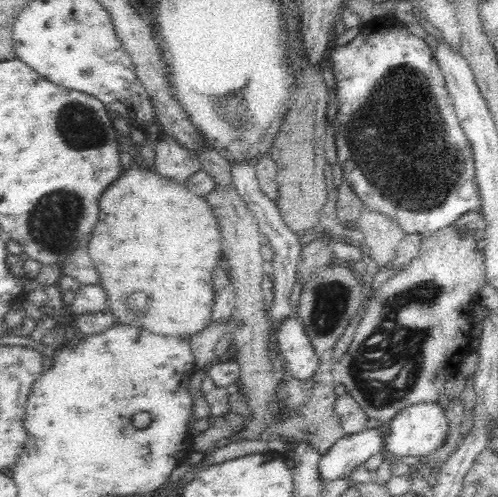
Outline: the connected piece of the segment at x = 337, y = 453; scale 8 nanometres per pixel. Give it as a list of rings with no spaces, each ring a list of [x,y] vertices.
[[[384,426],[366,427],[360,432],[340,438],[318,462],[320,479],[346,478],[351,470],[384,449]]]

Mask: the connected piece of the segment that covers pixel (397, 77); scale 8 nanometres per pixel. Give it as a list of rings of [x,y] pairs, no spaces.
[[[375,18],[370,24],[366,23],[364,26],[361,26],[357,36],[349,43],[336,46],[331,52],[328,64],[333,69],[337,86],[334,92],[335,102],[339,106],[333,125],[333,137],[337,147],[337,162],[339,162],[343,170],[342,179],[348,181],[348,185],[360,196],[366,208],[381,212],[383,216],[392,218],[407,234],[419,234],[424,238],[432,236],[432,234],[442,230],[442,228],[451,226],[467,212],[478,212],[482,215],[472,145],[466,139],[464,129],[462,129],[462,125],[460,125],[452,106],[453,100],[448,90],[446,90],[445,78],[434,55],[431,41],[411,34],[408,32],[407,26],[398,20],[387,21],[385,18]]]

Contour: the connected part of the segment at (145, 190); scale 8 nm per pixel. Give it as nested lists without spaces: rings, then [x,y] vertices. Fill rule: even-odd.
[[[139,163],[136,166],[126,168],[100,196],[99,200],[99,220],[92,232],[90,242],[85,244],[89,251],[92,261],[98,275],[100,276],[100,286],[106,291],[107,304],[109,311],[116,317],[118,324],[130,324],[136,328],[142,328],[152,334],[158,336],[172,336],[189,338],[204,330],[210,324],[210,316],[212,316],[212,306],[215,300],[215,284],[212,276],[217,268],[220,259],[222,232],[219,228],[220,220],[216,219],[216,215],[212,213],[212,209],[208,207],[208,202],[201,196],[196,196],[185,184],[180,184],[171,178],[164,178],[158,174],[152,167]]]

